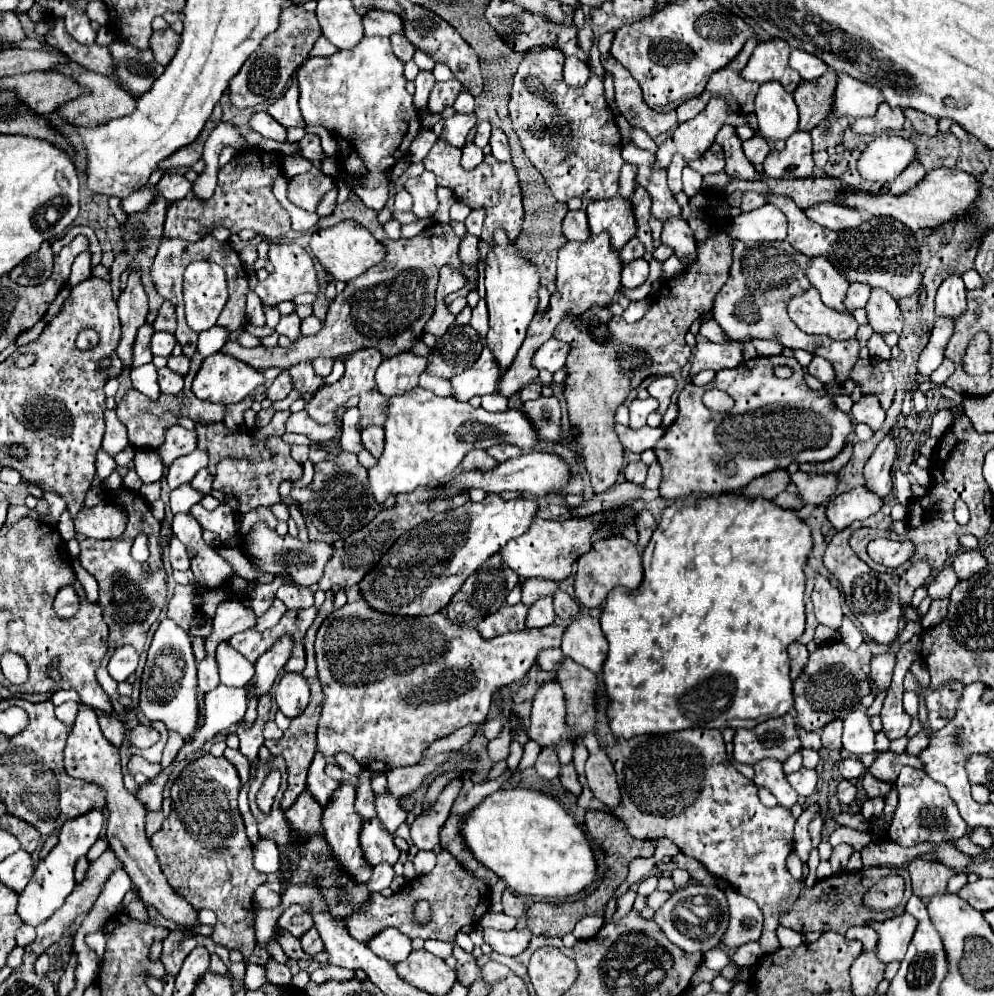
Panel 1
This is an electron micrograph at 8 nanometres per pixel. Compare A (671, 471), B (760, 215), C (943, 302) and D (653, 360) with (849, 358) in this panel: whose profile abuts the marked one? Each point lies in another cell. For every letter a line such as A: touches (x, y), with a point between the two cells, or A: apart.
A: touches (729, 367)
B: touches (758, 241)
C: apart
D: touches (727, 277)

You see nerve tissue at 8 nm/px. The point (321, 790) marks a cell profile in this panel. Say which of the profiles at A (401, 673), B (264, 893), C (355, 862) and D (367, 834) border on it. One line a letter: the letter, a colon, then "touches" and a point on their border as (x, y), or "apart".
A: touches (323, 754)
B: apart
C: touches (330, 796)
D: apart

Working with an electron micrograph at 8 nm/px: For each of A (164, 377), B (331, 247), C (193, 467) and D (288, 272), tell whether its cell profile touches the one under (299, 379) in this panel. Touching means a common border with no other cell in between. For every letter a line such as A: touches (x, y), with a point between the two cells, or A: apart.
A: apart
B: apart
C: apart
D: apart

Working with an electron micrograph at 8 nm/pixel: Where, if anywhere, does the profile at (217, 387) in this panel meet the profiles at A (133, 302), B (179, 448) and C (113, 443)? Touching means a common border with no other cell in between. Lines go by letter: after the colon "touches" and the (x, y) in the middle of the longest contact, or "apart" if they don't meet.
A: apart
B: apart
C: apart

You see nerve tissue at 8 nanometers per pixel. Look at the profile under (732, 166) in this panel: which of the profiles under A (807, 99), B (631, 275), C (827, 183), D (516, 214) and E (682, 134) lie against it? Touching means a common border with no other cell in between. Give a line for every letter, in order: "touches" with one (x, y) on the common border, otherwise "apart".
A: apart
B: apart
C: touches (747, 179)
D: apart
E: touches (721, 128)

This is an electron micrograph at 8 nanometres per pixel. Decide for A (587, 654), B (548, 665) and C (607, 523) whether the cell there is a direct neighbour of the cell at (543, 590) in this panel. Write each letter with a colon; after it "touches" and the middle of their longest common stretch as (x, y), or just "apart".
A: apart
B: apart
C: touches (541, 577)

